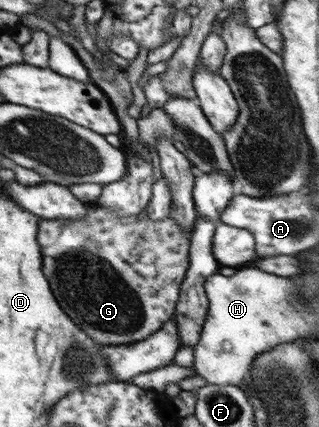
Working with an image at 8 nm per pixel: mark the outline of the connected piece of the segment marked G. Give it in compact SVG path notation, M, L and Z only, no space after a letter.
M93 203L86 205L87 214L79 220L40 219L37 242L43 254L43 272L60 308L71 321L96 344L129 345L145 341L163 328L173 317L180 300L181 288L191 264L191 239L167 217L156 220L120 216Z

